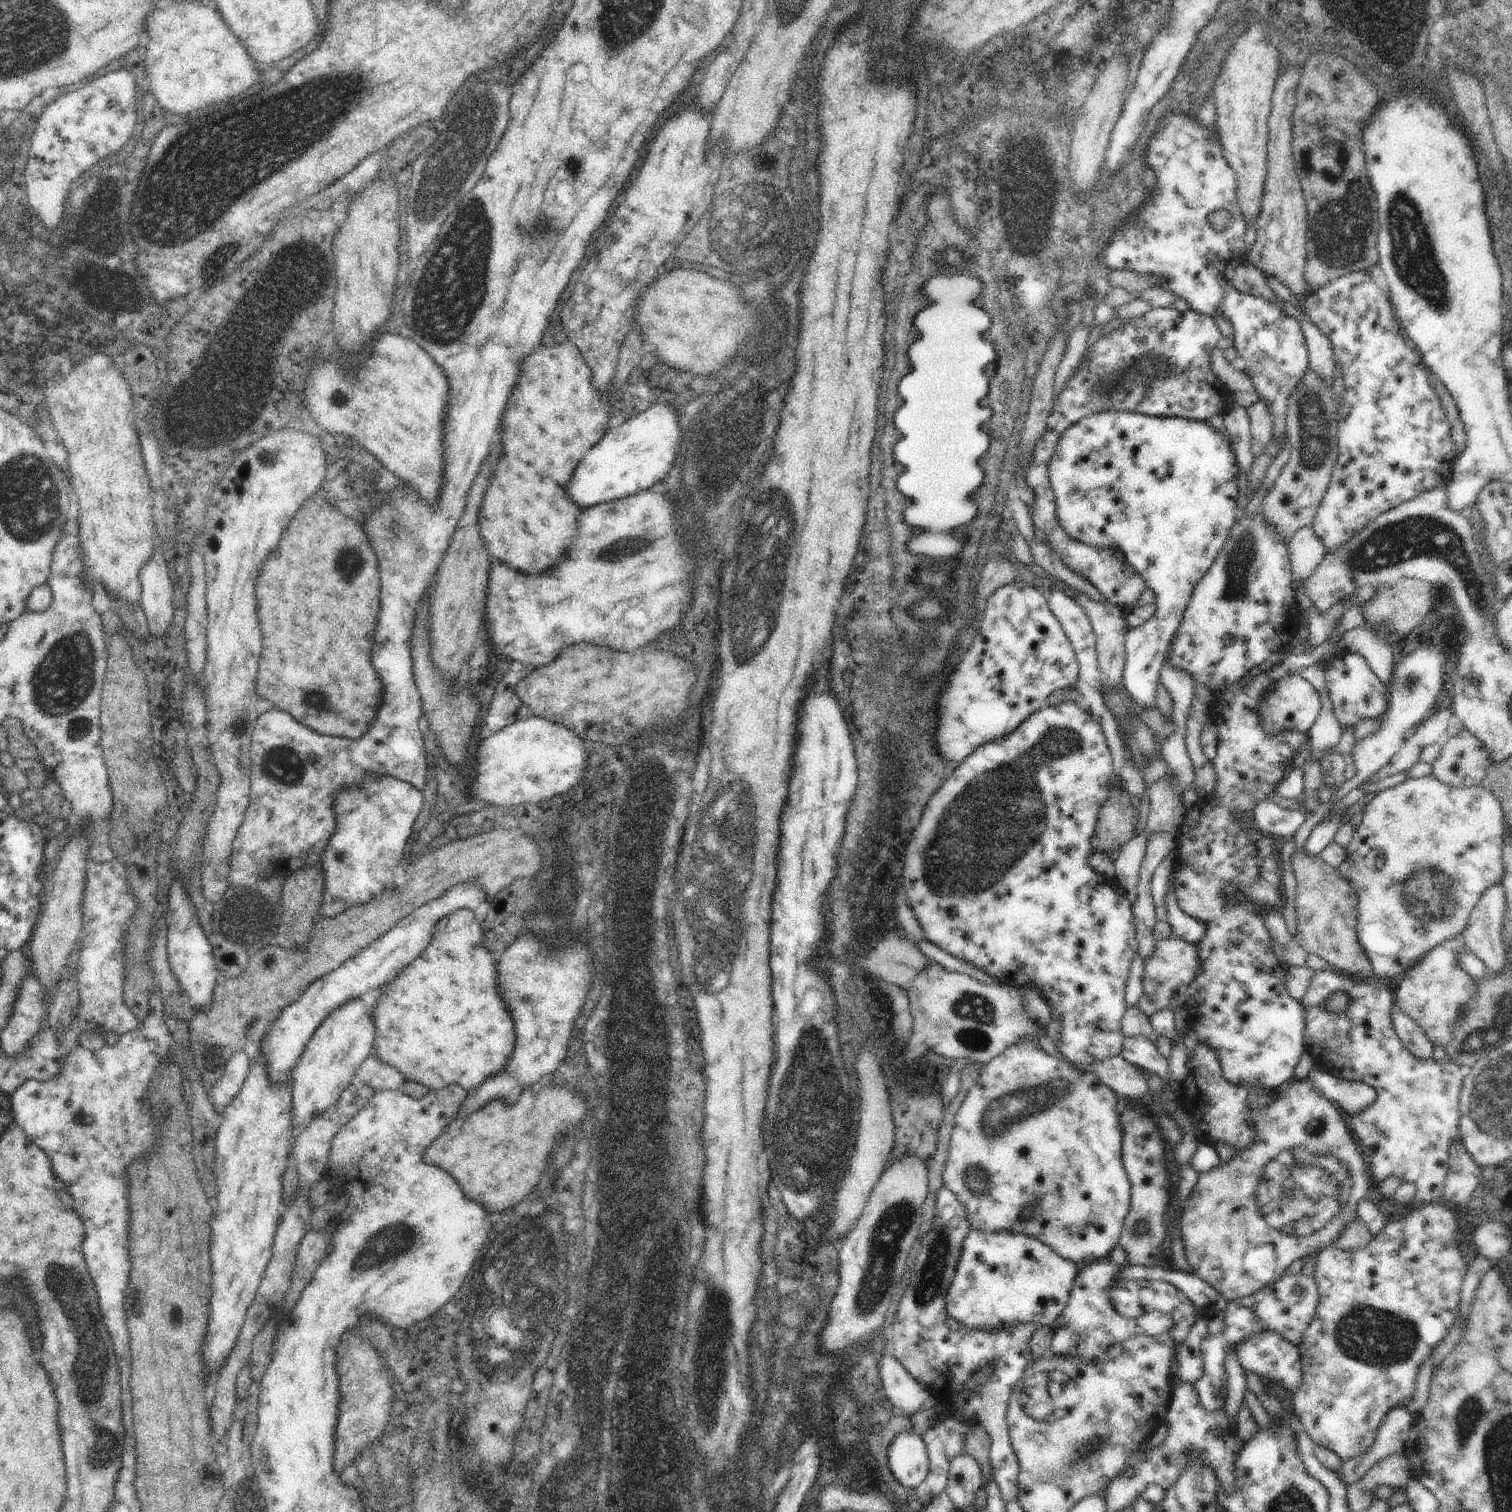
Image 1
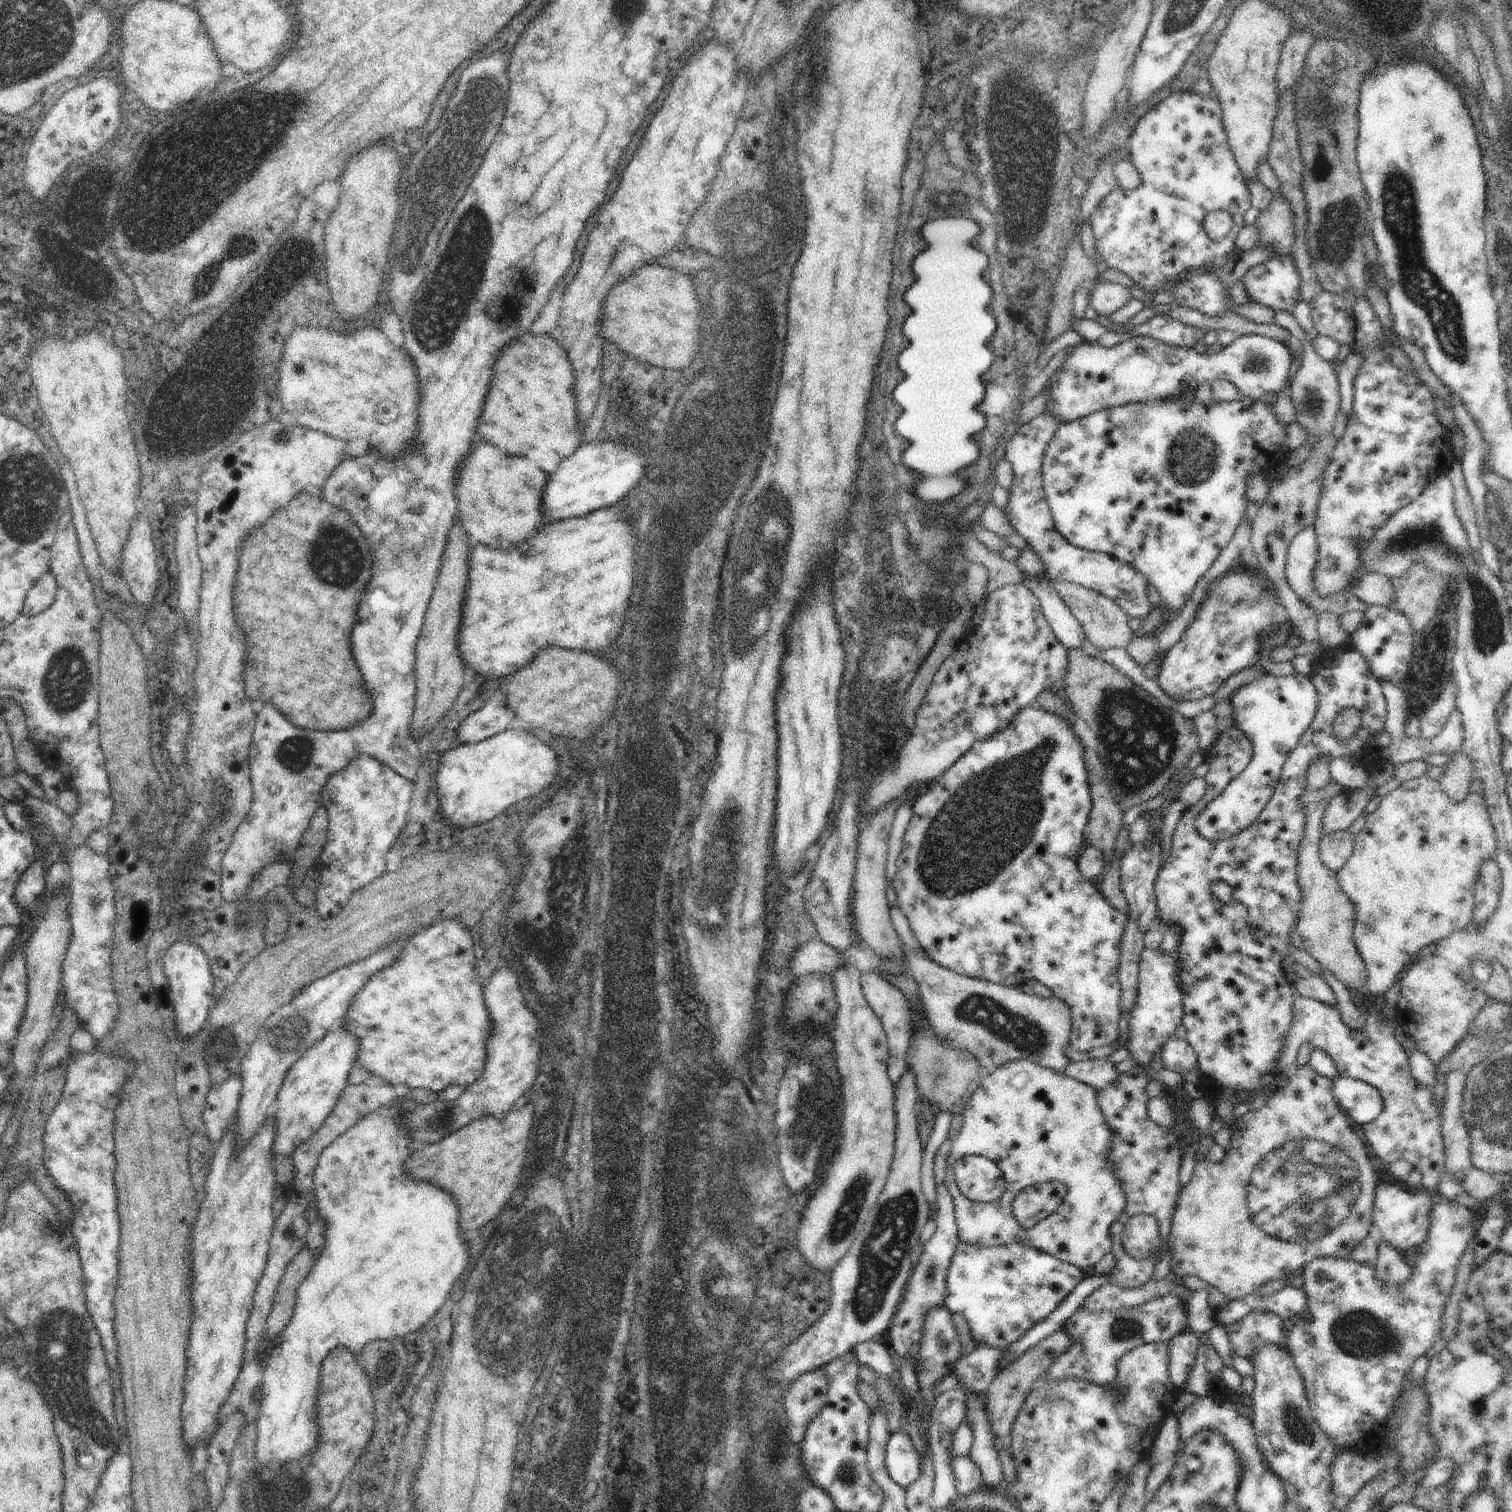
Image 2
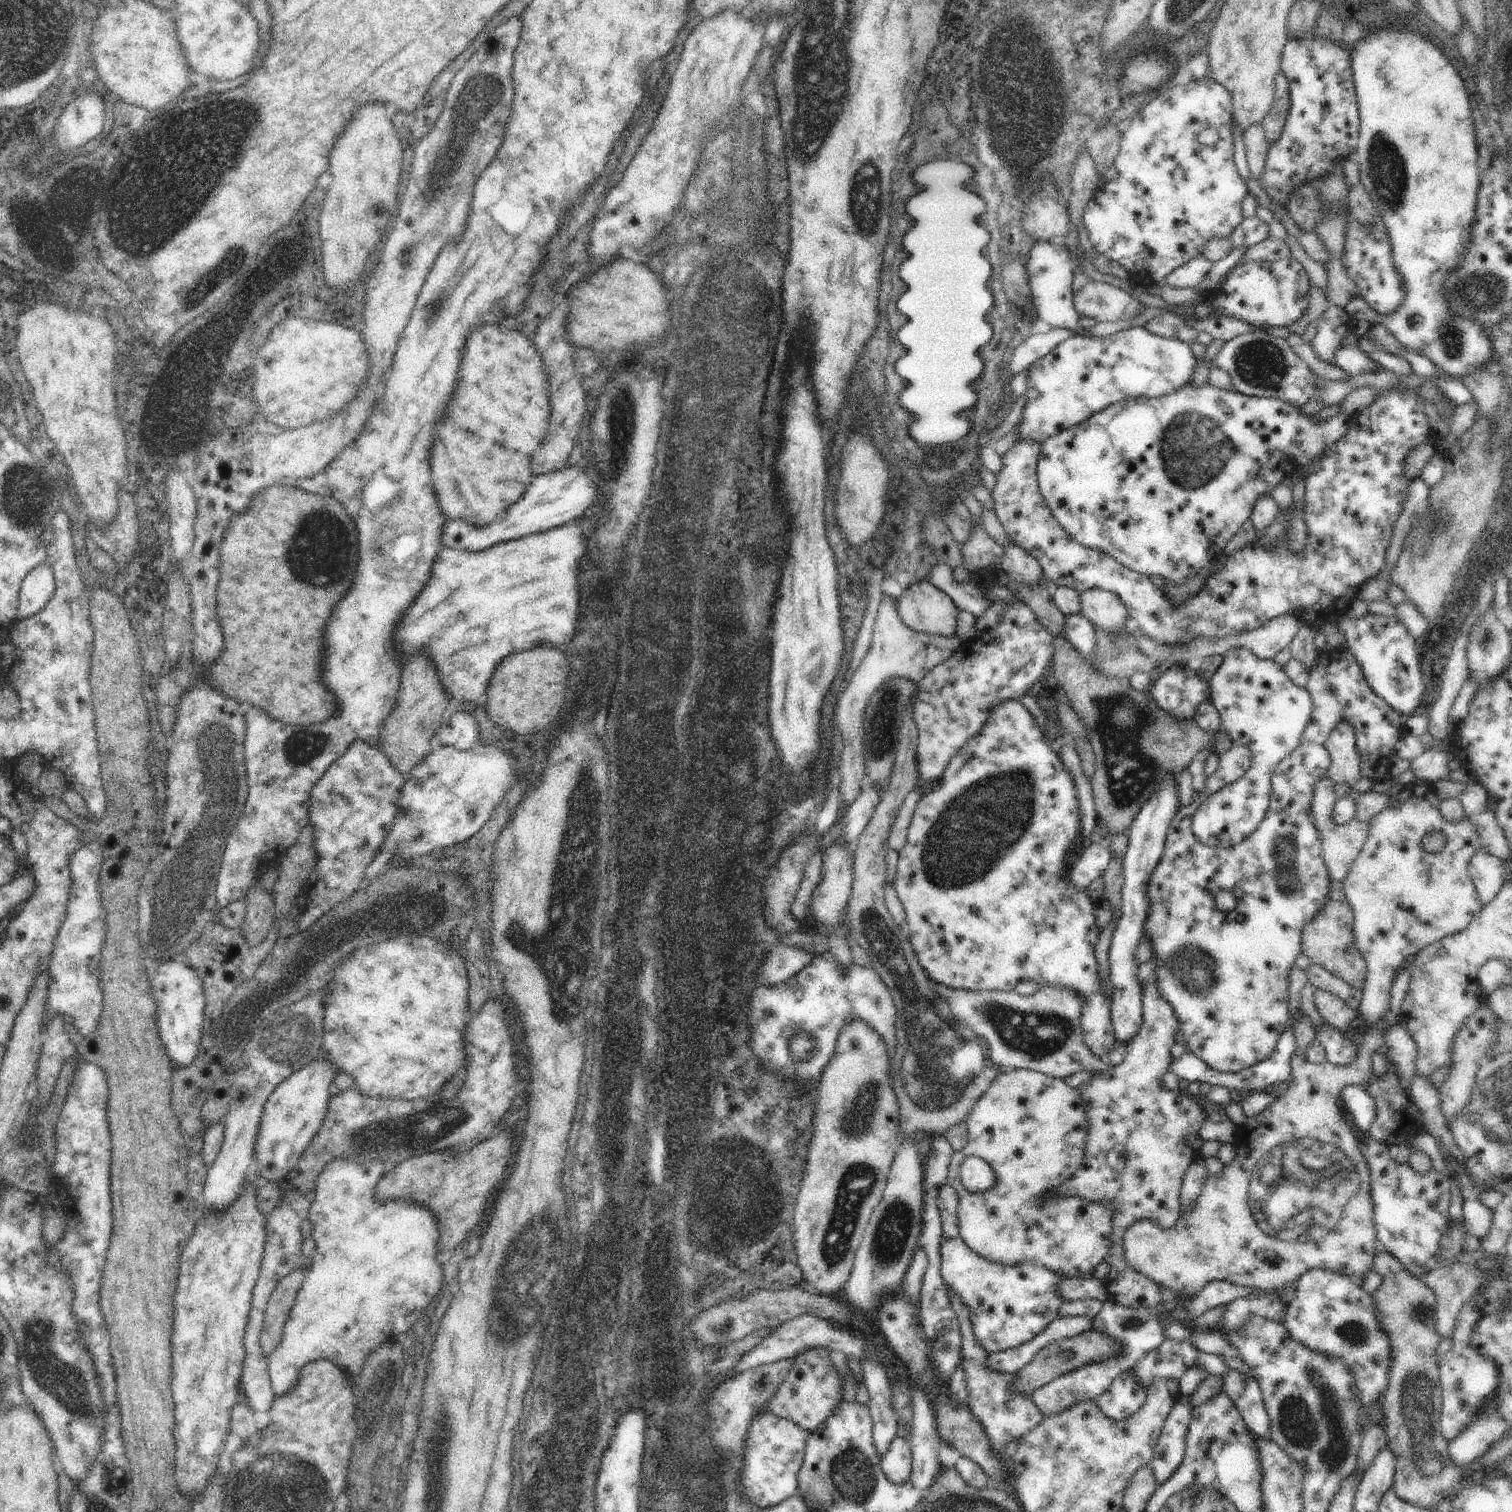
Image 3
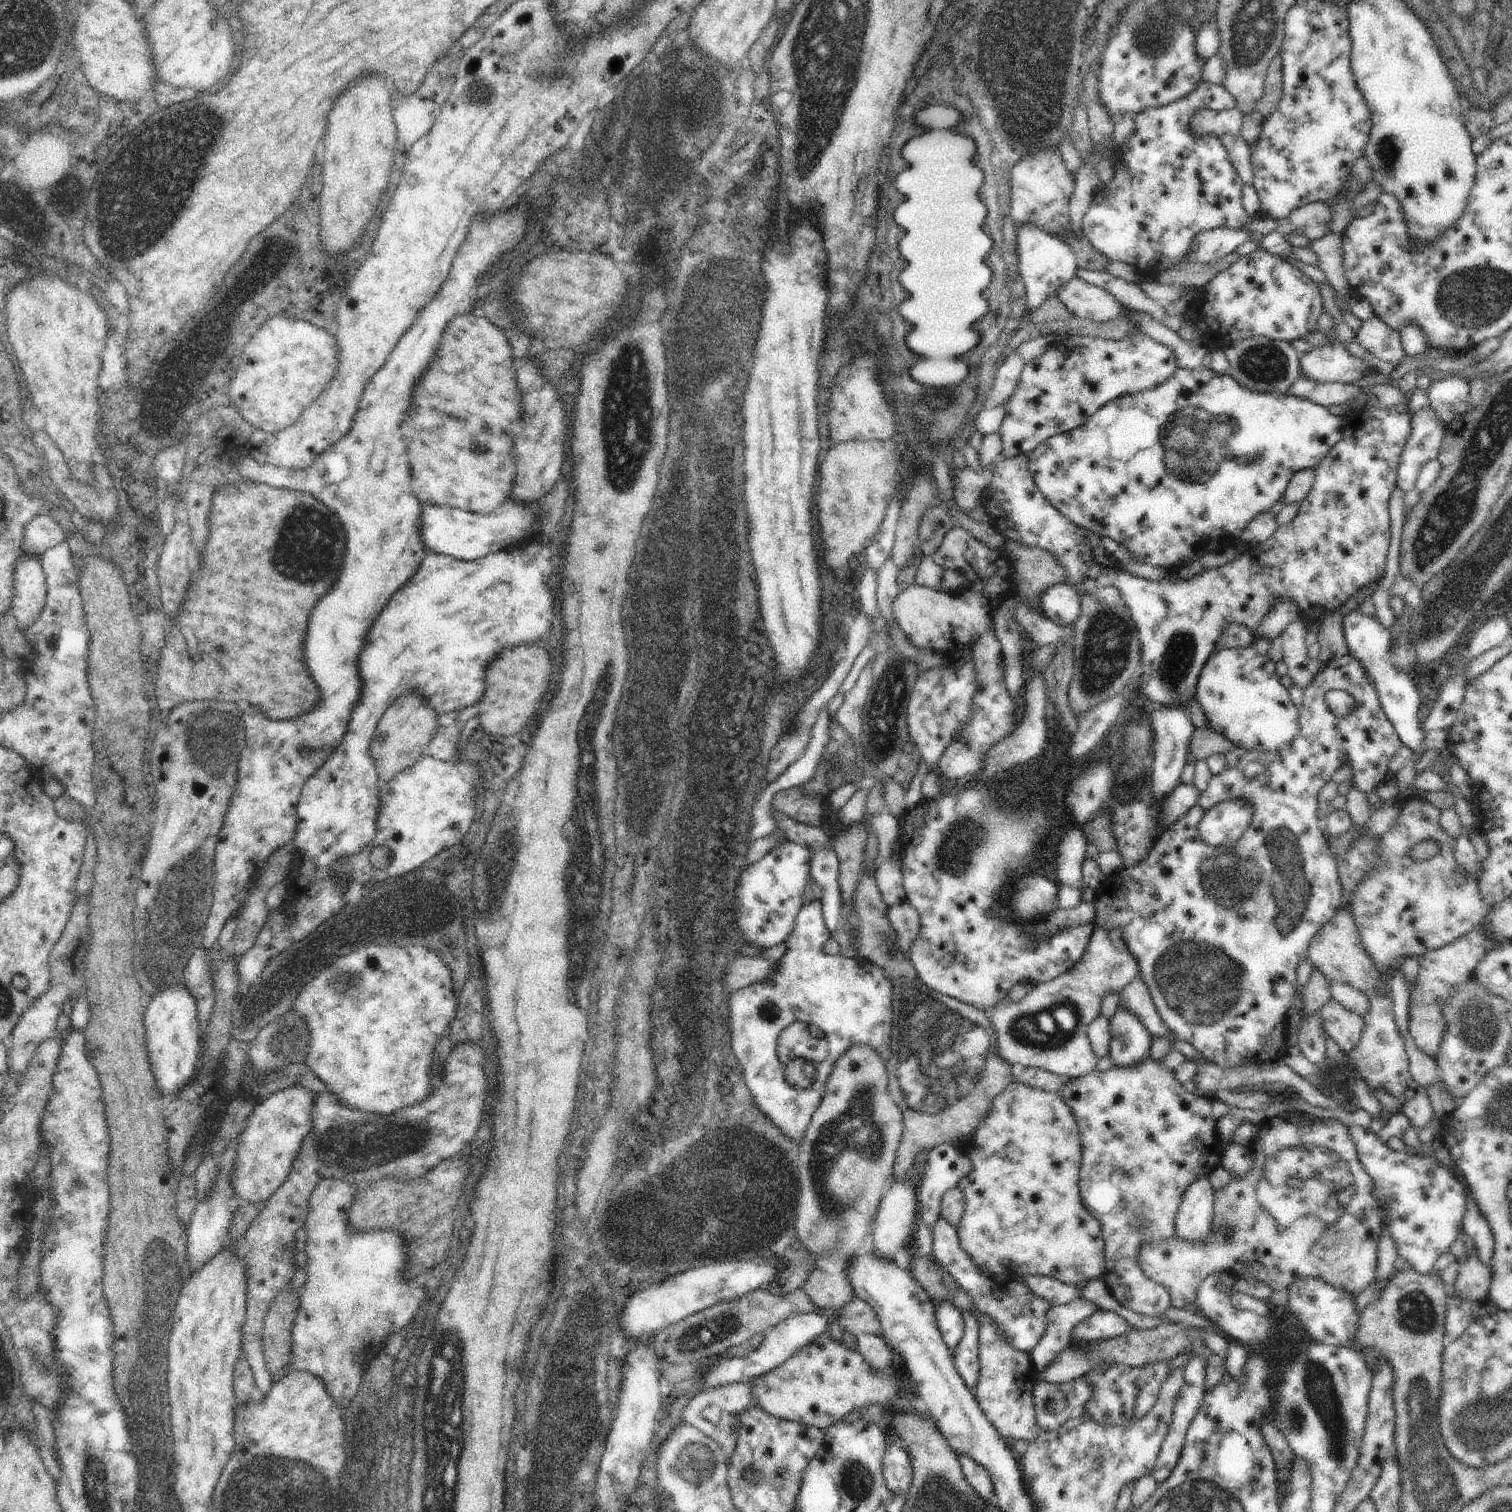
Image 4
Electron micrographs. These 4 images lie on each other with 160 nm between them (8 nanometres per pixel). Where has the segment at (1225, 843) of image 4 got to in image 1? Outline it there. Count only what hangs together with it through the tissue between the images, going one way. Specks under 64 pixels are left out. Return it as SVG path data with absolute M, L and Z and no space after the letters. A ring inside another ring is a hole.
M1295 672L1266 687L1262 700L1258 703L1257 713L1265 725L1266 736L1270 737L1286 731L1308 732L1318 718L1320 707L1318 691L1308 680Z

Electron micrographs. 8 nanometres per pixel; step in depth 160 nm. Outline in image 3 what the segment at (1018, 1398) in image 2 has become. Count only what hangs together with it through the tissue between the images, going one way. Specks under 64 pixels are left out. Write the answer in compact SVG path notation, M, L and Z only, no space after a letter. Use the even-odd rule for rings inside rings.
M1084 1332L1084 1334L1078 1334L1073 1338L1064 1338L1044 1346L1035 1356L1034 1359L1024 1366L1018 1374L1018 1378L1012 1382L1012 1392L1014 1394L1026 1394L1032 1395L1038 1388L1042 1388L1046 1384L1052 1382L1056 1378L1060 1378L1064 1374L1074 1372L1076 1368L1087 1366L1092 1362L1102 1362L1102 1360L1109 1360L1114 1358L1114 1354L1120 1354L1122 1350L1122 1344L1100 1334L1098 1332Z

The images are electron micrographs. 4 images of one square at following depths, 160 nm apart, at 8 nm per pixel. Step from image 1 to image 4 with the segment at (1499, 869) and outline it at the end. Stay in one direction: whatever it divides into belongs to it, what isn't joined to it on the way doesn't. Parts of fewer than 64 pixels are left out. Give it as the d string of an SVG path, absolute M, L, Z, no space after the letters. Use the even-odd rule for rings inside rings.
M1426 799L1406 800L1401 805L1401 812L1396 825L1380 839L1380 862L1376 868L1360 882L1358 890L1350 894L1349 910L1354 916L1358 934L1364 950L1368 956L1374 960L1374 966L1378 968L1380 977L1377 984L1386 982L1388 976L1384 968L1398 964L1402 959L1412 956L1421 956L1432 950L1439 950L1454 940L1466 936L1472 932L1472 928L1477 926L1486 914L1490 912L1490 904L1484 902L1478 882L1473 879L1466 870L1456 862L1455 848L1457 838L1452 838L1446 834L1440 826L1441 810L1433 806ZM1424 840L1434 840L1438 844L1438 853L1434 858L1416 862L1410 855L1410 850ZM1389 992L1369 993L1370 1012L1363 1017L1364 1029L1358 1045L1348 1054L1345 1061L1354 1066L1350 1075L1366 1080L1370 1092L1384 1088L1388 1094L1396 1097L1402 1104L1400 1112L1410 1121L1410 1125L1422 1130L1430 1124L1433 1109L1427 1089L1420 1086L1410 1074L1405 1041L1397 1028L1394 1015L1393 997Z

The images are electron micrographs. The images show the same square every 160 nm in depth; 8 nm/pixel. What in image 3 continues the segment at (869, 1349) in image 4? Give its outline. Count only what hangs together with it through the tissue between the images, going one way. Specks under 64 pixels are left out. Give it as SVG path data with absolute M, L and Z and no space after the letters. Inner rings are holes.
M872 1353L861 1362L862 1382L868 1387L868 1407L872 1416L872 1438L876 1454L883 1457L894 1438L897 1438L897 1421L901 1417L892 1406L892 1388L886 1376L886 1368Z

